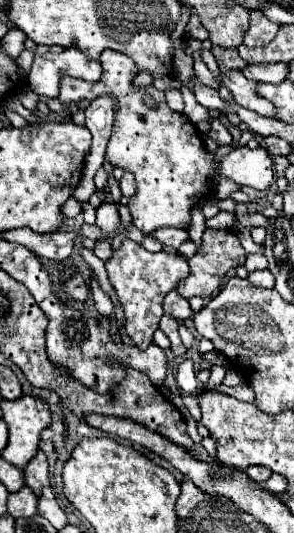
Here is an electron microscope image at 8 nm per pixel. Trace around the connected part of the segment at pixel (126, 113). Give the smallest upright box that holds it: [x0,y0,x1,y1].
[58,49,272,235]

